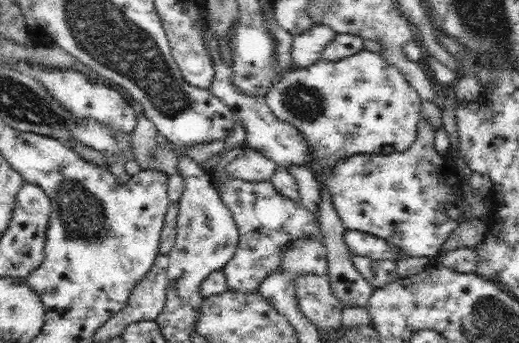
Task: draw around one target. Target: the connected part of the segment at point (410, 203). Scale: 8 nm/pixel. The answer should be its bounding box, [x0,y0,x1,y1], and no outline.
[322,117,468,261]

